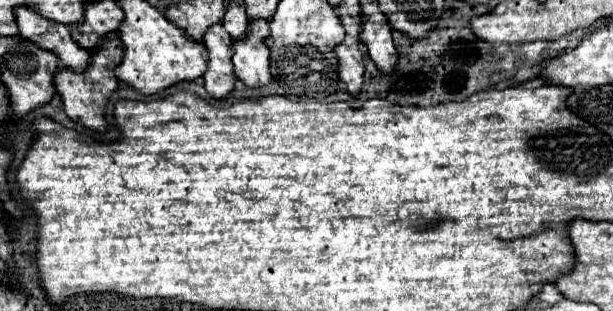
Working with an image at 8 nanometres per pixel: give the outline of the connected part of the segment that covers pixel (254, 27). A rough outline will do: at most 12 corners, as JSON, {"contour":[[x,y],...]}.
{"contour":[[249,19],[231,45],[235,75],[249,87],[271,81],[269,23]]}

